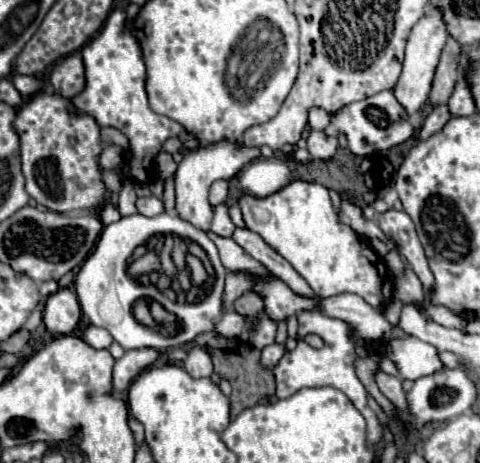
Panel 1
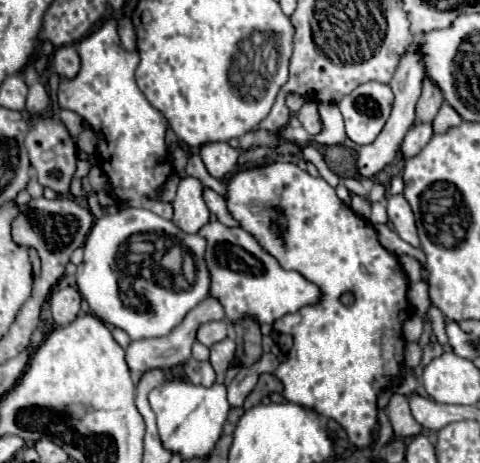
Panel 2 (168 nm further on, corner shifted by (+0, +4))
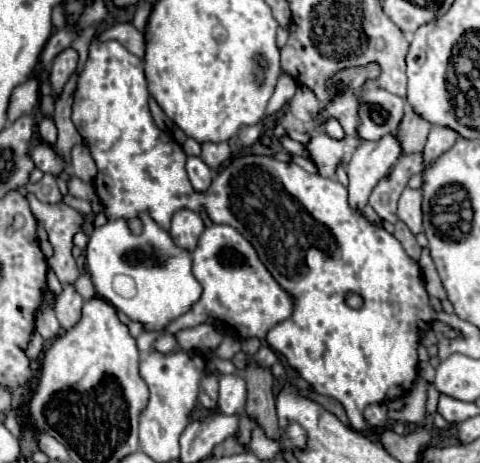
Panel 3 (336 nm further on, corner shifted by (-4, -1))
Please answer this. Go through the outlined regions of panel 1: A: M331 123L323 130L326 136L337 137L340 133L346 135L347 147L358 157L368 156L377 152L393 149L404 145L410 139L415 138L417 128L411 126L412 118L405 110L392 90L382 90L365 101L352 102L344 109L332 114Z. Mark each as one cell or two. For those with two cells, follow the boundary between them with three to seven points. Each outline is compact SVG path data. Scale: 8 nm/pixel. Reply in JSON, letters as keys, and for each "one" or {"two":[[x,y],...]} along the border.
{"A":"one"}

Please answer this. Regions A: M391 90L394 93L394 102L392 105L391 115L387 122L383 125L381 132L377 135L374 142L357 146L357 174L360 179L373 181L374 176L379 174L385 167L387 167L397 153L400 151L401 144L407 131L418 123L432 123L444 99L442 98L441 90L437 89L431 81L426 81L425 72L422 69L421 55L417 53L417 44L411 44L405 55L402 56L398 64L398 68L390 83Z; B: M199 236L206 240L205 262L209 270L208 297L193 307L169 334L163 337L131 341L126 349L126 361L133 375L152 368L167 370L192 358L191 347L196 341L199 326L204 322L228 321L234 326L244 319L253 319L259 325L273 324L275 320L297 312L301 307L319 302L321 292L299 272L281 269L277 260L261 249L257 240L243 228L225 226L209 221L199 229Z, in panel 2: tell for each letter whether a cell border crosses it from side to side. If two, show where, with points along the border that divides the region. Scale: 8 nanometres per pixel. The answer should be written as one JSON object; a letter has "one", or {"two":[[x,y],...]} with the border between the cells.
{"A":{"two":[[425,81],[421,85],[420,94],[413,107],[414,116],[417,121]]},"B":{"two":[[208,297],[212,296],[218,302],[226,320]]}}

